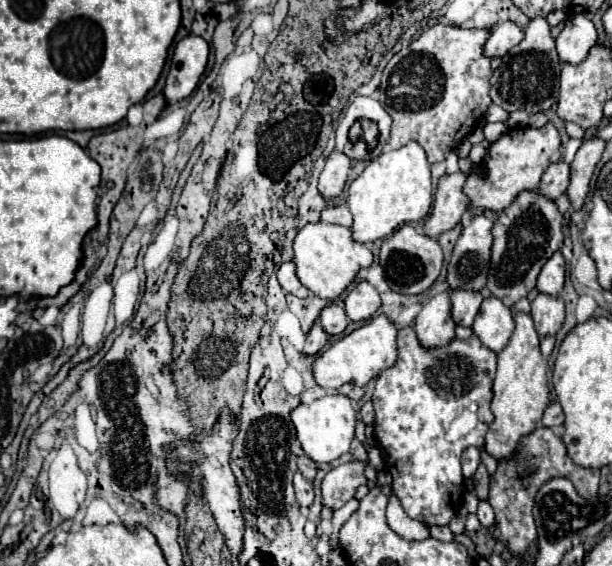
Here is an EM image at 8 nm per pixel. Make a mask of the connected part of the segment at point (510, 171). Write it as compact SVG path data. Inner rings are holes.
M550 121L540 129L508 129L498 141L490 145L488 155L482 161L484 171L478 175L468 175L464 193L470 199L472 215L482 215L488 209L504 211L520 191L536 189L546 167L556 161L560 161L560 135Z

